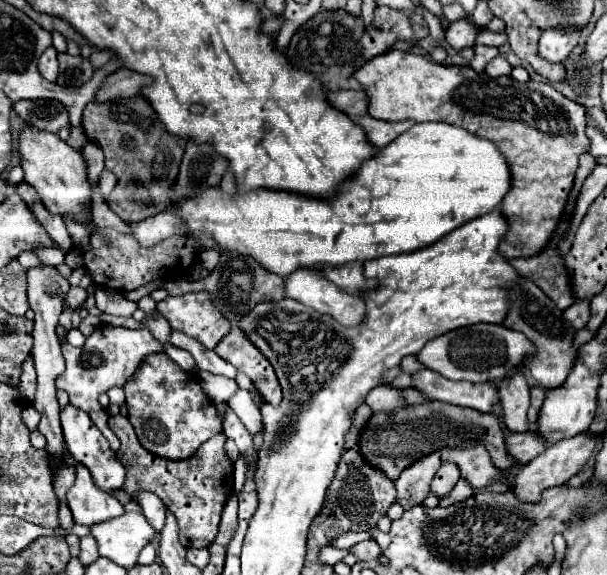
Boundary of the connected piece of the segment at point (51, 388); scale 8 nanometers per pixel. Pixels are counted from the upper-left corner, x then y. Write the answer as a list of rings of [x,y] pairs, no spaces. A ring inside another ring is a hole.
[[[41,263],[39,267],[31,267],[27,269],[27,295],[29,295],[29,307],[35,311],[35,329],[33,329],[33,359],[35,359],[35,369],[37,369],[37,395],[33,401],[33,407],[41,413],[41,423],[39,423],[39,431],[45,435],[47,439],[47,453],[53,453],[59,461],[63,461],[63,433],[61,433],[61,423],[59,423],[59,403],[55,397],[55,377],[65,369],[65,361],[61,355],[61,343],[59,337],[55,333],[59,315],[63,311],[63,303],[65,303],[65,295],[71,289],[69,281],[53,267],[53,265],[45,265]]]

